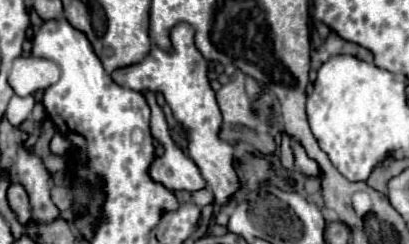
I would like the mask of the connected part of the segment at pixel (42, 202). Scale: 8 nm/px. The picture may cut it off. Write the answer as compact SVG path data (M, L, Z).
M20 146L20 156L16 162L16 174L24 190L28 192L30 210L32 216L40 222L54 222L60 218L60 210L52 204L50 190L52 190L52 176L46 170L42 158L28 152L24 146Z

